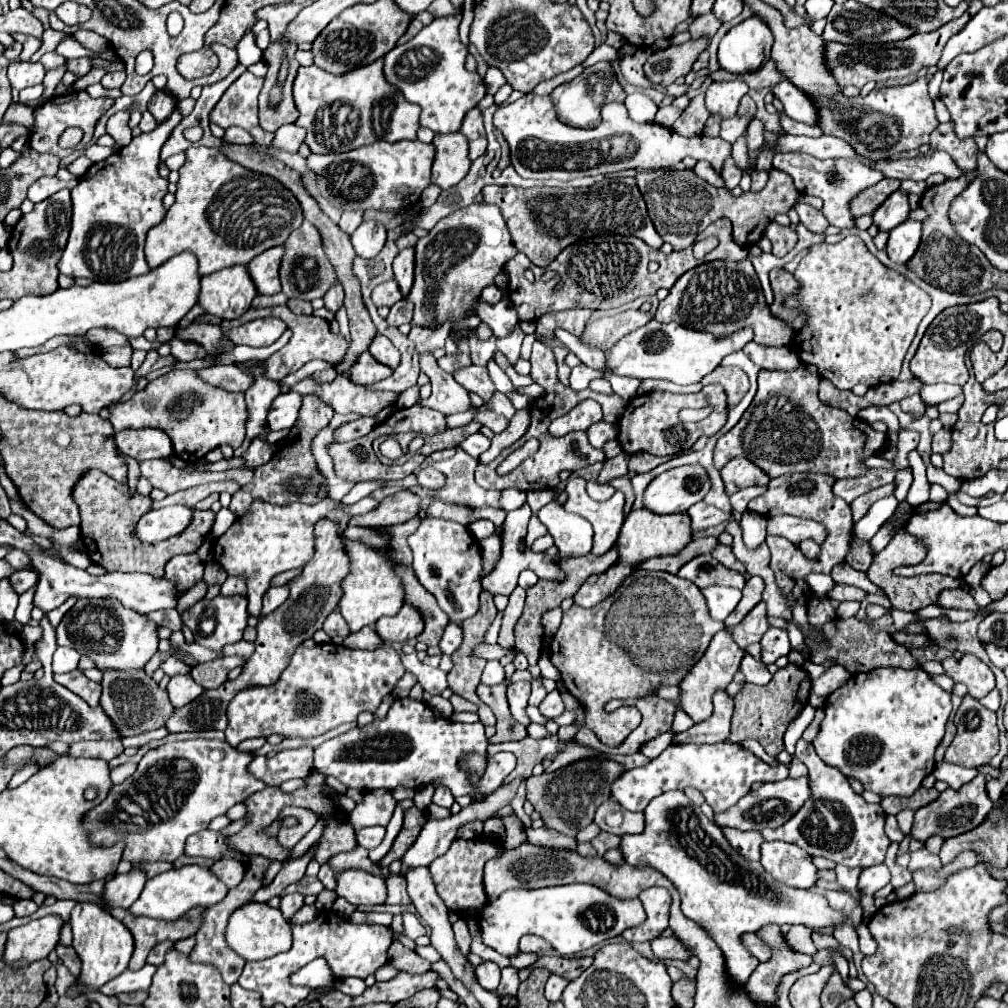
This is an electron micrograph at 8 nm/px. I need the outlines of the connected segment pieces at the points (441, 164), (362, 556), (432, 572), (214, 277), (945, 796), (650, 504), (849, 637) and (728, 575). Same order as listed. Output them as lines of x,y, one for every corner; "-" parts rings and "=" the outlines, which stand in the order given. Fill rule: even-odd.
459,132
455,134
437,134
435,144
435,162
431,182
439,188
451,188
465,178
469,172
471,160
467,158
467,140
=
343,538
343,546
347,552
347,558
351,560
351,568
349,568
349,576
343,578
343,584
341,584
343,596
339,600
339,610
345,622
349,624
349,630
357,632
363,626
375,624
381,616
395,616
403,606
403,584
395,576
391,564
383,560
381,554
361,546
359,542
351,542
=
425,518
421,526
409,536
409,546
413,550
413,570
427,592
431,592
439,608
453,620
463,622
479,612
481,576
483,564
479,556
479,544
471,536
469,528
451,520
=
233,266
201,278
197,304
207,314
215,314
221,320
233,320
249,310
255,296
255,284
251,282
245,266
=
979,774
971,782
963,784
959,790
953,790
953,788
943,790
937,800
933,800
931,804
925,804
923,808
919,808
915,812
911,838
919,840
919,842
925,842
933,834
937,834
941,838
951,838
951,836
963,834
963,832
975,828
977,824
981,824
985,820
985,816
989,814
989,810
993,808
993,802
991,802
991,798
987,794
985,784
987,784
985,776
=
679,466
659,474
643,492
643,508
655,514
679,514
703,500
709,490
707,472
701,466
=
835,618
831,622
827,622
825,626
819,626
819,630
825,632
827,636
827,644
821,648
813,650
811,660
815,664
821,664
825,658
835,658
837,664
847,666
847,670
851,674
855,672
869,672
873,668
881,668
881,666
901,666
901,668
915,668
919,662
905,650
905,646
897,644
893,640
891,634
887,632
873,632
867,628
865,622
857,620
857,618
849,618
849,620
841,620
=
703,554
689,560
677,572
677,576
691,580
699,588
731,586
731,588
741,590
745,586
745,578
739,572
731,572
731,568
721,568
721,564
711,554

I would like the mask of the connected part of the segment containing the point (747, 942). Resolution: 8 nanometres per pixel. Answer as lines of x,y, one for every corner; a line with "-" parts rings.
747,934
747,936
743,936
743,946
745,946
755,958
759,958
761,962
769,960
769,948
767,948
755,934

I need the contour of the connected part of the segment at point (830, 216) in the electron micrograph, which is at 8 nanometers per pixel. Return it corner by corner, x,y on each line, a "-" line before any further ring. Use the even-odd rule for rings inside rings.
777,154
773,158
773,168
787,172
801,194
805,192
811,196
819,196
823,200
823,214
827,222
837,228
853,226
853,216
849,214
849,200
863,188
883,180
883,174
879,170
873,170
857,160
817,160
807,154

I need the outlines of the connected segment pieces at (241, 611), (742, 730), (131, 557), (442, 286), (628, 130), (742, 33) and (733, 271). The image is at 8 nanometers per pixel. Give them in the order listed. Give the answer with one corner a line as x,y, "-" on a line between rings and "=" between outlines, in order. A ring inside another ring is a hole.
215,596
213,600
201,600
183,614
183,622
185,626
191,628
197,644
213,652
221,652
223,646
235,644
239,642
239,638
243,638
243,630
247,626
247,598
245,596
231,596
231,598
-
203,620
211,622
211,626
205,630
203,630
=
787,664
785,668
779,668
771,682
765,686
755,686
755,684
741,684
741,692
733,698
735,700
735,710
731,718
731,742
747,740
753,738
757,740
765,752
771,758
777,758
777,754
783,750
783,734
787,726
799,716
799,712
805,708
809,700
809,690
811,690
811,678
809,674
797,666
797,664
=
89,470
87,476
77,482
73,498
81,508
81,538
87,554
91,562
103,566
107,572
145,572
163,578
165,564
177,554
195,552
215,522
213,510
195,510
191,524
179,536
159,544
141,544
131,536
131,526
127,526
127,500
141,500
141,496
135,494
131,498
127,484
119,484
99,470
=
473,204
463,210
453,212
451,216
443,218
441,222
437,222
435,228
425,238
419,238
419,242
415,244
415,282
407,296
407,300
415,304
411,326
415,324
415,326
423,326
423,328
437,328
439,324
449,322
453,326
449,336
453,342
457,342
459,328
455,328
455,324
463,318
473,316
475,308
451,308
451,298
459,300
459,302
475,302
481,296
481,290
495,282
495,276
503,270
503,264
507,260
511,260
515,254
517,254
517,250
511,242
511,234
507,232
505,220
497,206
=
525,94
513,104
503,104
493,116
493,124
503,132
511,148
511,164
523,178
555,178
573,180
583,176
609,174
627,168
657,170
679,164
691,156
707,160
717,174
723,162
731,156
731,144
723,138
683,138
671,128
659,124
637,124
629,118
625,104
607,104
601,110
601,124
597,128
571,128
557,120
549,96
=
759,16
733,26
719,44
719,68
731,74
745,74
761,68
771,58
773,36
=
749,258
741,262
715,260
691,268
675,282
675,286
669,290
669,296
663,302
659,302
655,320
677,322
699,332
711,332
713,336
731,336
731,332
753,328
755,342
765,346
783,346
793,340
793,330
771,316

